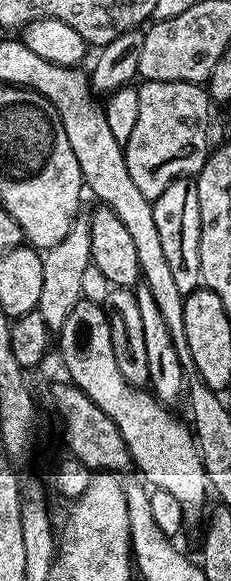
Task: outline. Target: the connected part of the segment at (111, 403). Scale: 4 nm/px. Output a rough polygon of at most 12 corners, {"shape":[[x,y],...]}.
{"shape":[[109,316],[59,328],[68,382],[111,421],[134,468],[193,523],[209,478],[195,436],[119,373]]}

